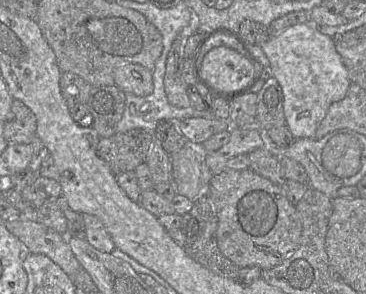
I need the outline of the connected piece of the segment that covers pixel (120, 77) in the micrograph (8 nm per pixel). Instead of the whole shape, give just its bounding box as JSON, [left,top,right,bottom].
[114,63,153,96]

